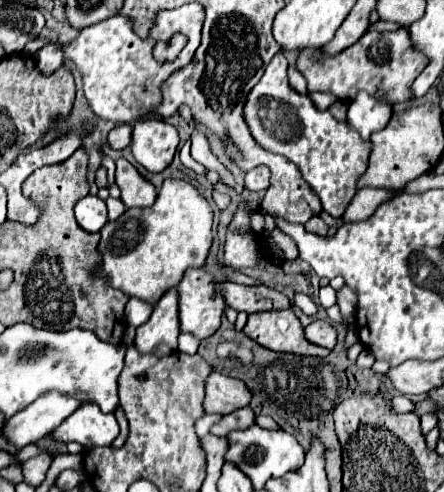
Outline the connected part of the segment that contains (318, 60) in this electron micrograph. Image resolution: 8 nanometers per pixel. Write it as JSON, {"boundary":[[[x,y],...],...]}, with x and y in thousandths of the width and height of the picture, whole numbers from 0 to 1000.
{"boundary":[[[901,57],[892,65],[833,61],[802,89],[752,114],[730,110],[721,98],[685,98],[676,102],[667,138],[689,159],[694,187],[748,187],[766,203],[788,207],[815,183],[829,191],[869,183],[878,207],[914,207],[928,199],[928,167],[964,126],[962,116],[928,98],[919,65]]]}

